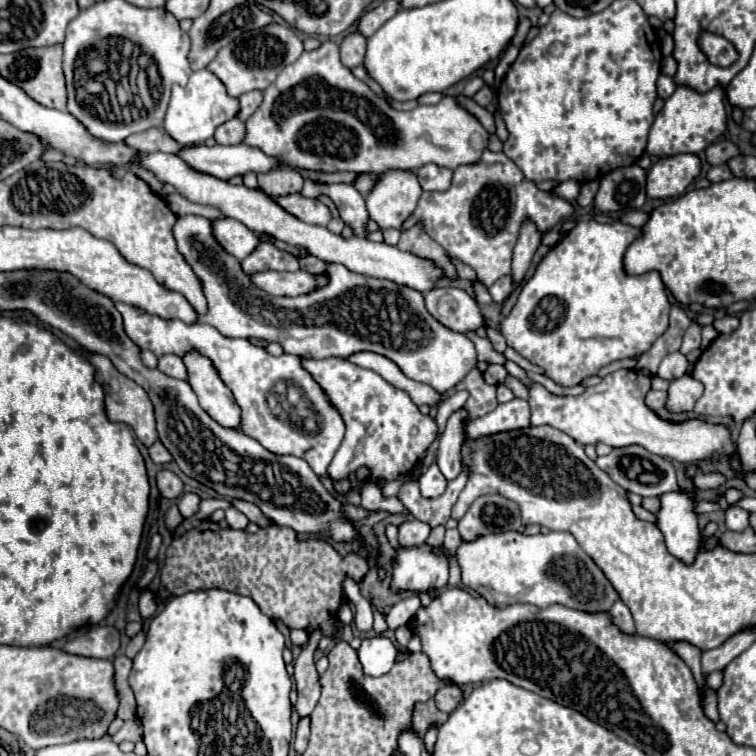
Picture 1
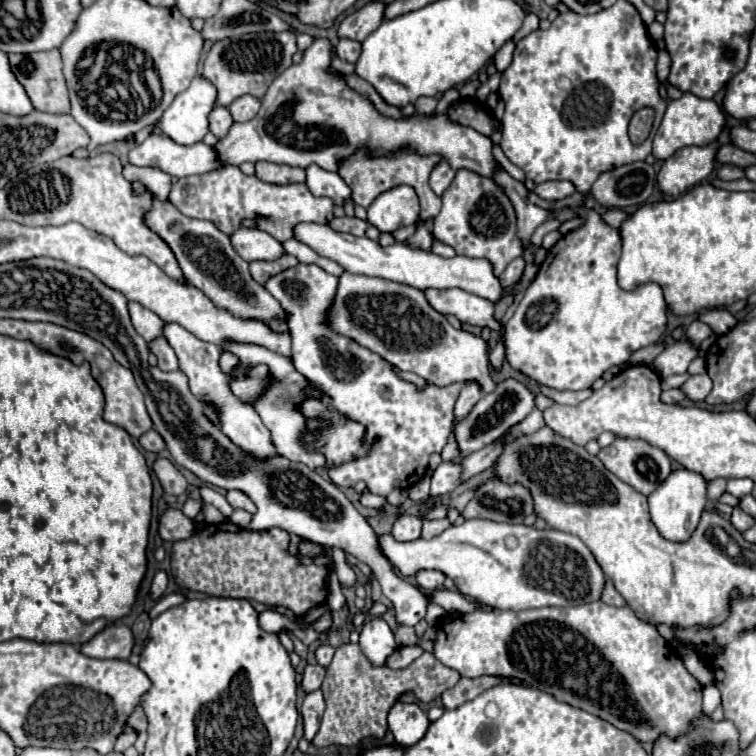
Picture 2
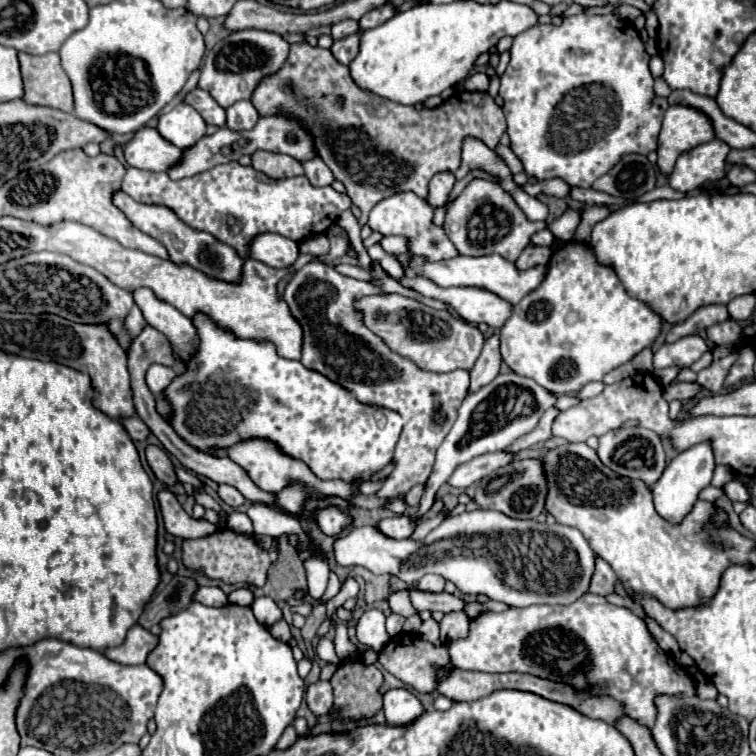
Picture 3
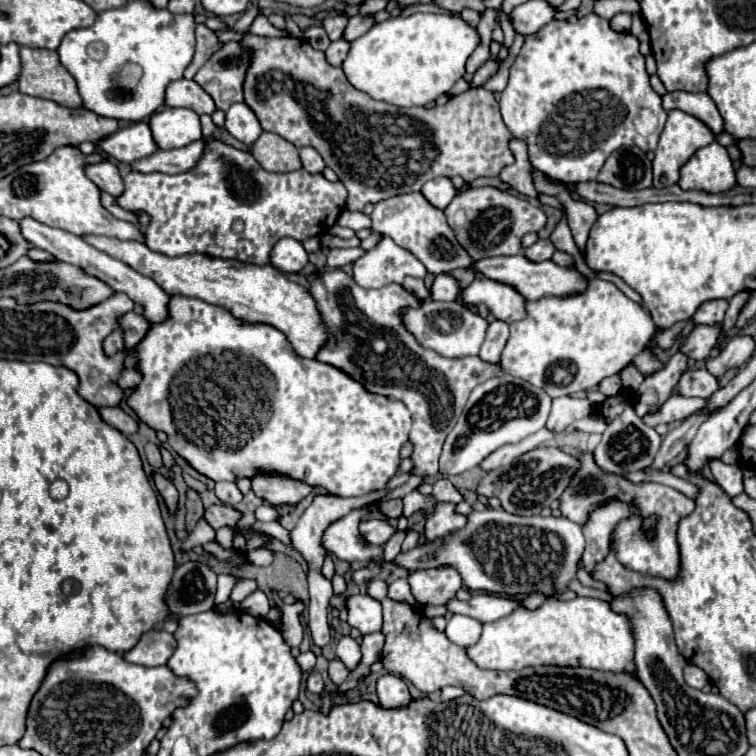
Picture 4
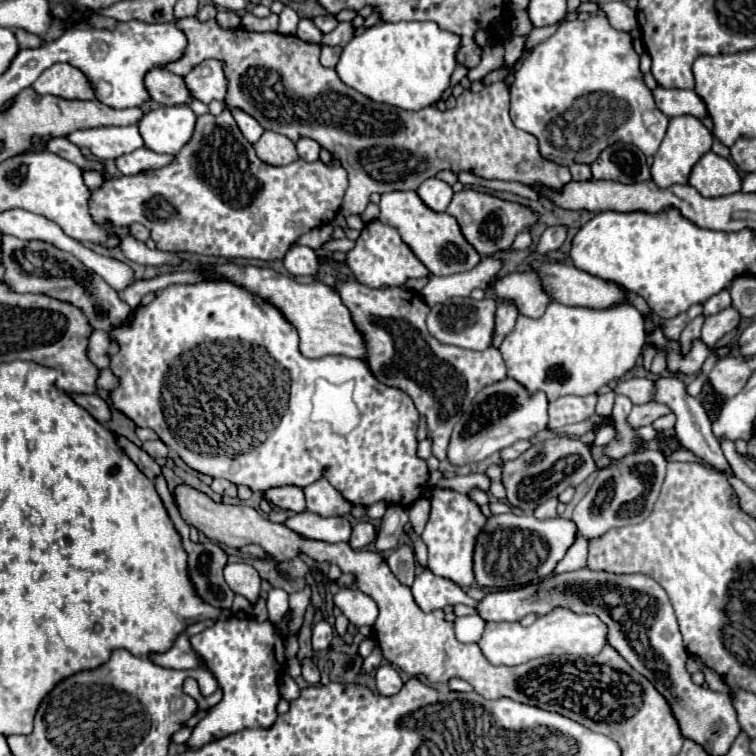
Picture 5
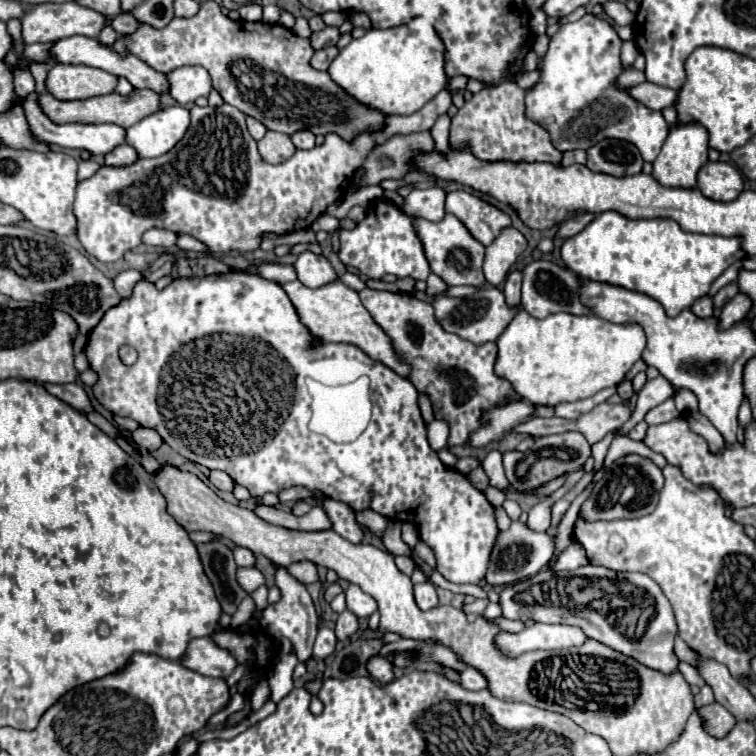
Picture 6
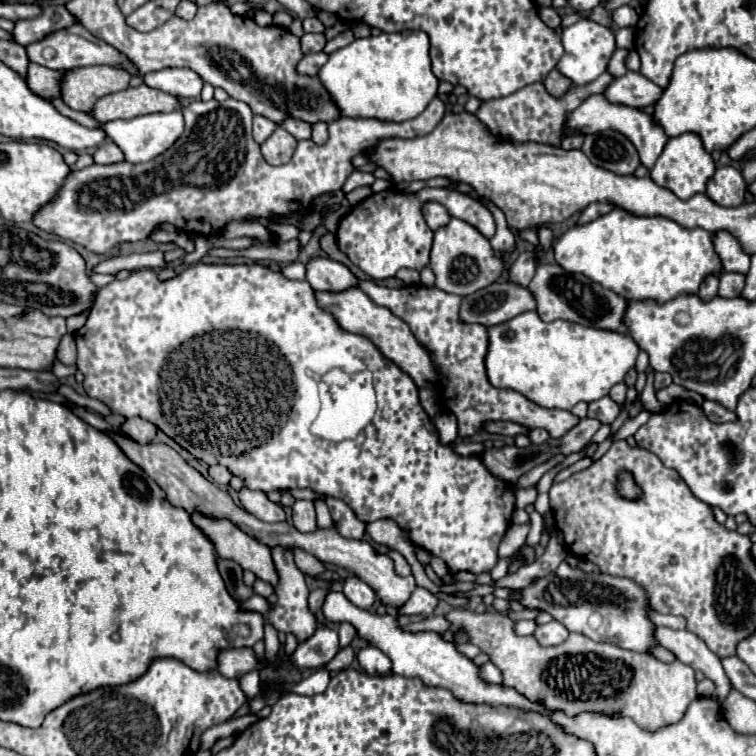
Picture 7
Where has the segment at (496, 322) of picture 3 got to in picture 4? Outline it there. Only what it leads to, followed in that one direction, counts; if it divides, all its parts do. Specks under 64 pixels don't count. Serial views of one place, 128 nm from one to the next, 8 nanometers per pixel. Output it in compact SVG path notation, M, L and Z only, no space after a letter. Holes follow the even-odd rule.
M476 278L470 286L462 290L462 304L464 306L484 304L496 320L502 320L506 324L512 324L526 316L524 298L512 286L486 278Z

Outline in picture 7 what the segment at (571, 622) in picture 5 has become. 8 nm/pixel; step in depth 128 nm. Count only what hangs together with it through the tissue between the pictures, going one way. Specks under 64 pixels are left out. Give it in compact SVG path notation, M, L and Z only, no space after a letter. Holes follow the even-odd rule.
M552 620L544 626L538 626L532 636L536 636L538 644L544 644L544 646L556 646L556 644L562 644L566 638L568 638L568 628L564 628L564 624Z

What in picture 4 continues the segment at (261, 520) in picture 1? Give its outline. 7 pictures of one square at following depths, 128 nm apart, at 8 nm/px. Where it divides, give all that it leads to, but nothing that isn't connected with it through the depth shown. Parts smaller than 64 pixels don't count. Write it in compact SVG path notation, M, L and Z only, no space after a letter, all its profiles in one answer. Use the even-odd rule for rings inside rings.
M216 482L214 494L226 506L236 506L242 500L242 492L236 488L234 482Z

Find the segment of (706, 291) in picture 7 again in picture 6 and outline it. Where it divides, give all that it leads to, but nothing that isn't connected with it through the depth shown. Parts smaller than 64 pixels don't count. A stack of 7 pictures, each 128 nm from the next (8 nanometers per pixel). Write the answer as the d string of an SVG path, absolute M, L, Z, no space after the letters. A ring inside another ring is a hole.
M702 296L700 300L694 302L694 306L690 308L698 318L710 318L714 312L712 312L712 298L710 296Z

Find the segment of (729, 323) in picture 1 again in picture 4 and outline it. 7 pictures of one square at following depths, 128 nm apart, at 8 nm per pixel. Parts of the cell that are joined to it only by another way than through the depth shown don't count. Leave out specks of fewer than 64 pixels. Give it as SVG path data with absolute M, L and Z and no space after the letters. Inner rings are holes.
M710 300L710 302L704 302L696 314L692 316L692 324L694 326L716 326L724 320L724 312L728 308L728 302L726 300Z

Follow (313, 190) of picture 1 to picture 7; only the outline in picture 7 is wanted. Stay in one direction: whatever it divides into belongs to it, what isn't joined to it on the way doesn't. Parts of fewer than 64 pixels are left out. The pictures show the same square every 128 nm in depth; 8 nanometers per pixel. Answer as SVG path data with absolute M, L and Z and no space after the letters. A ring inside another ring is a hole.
M286 118L282 124L284 130L288 130L296 140L310 140L312 136L312 126L302 122L302 120L294 120L294 118Z

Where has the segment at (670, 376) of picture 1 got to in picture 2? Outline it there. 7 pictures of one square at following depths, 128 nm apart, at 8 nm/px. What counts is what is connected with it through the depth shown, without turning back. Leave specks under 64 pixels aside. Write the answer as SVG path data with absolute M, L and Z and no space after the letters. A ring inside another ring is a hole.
M682 340L682 342L668 344L664 352L654 358L650 368L656 370L662 378L672 374L684 374L694 358L696 358L696 348L692 348L686 340Z

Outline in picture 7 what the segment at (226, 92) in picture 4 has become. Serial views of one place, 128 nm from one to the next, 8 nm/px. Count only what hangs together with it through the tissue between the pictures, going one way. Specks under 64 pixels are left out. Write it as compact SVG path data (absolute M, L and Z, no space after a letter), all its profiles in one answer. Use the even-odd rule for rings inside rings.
M164 68L144 74L144 82L150 88L164 90L176 98L198 98L204 80L190 68Z

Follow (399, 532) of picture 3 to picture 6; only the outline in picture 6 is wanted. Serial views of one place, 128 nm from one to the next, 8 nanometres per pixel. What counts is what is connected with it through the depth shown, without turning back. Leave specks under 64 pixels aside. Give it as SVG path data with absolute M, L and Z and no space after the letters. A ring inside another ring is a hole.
M328 498L328 500L324 500L324 510L328 512L330 520L334 522L334 530L336 530L342 538L350 540L352 544L358 544L358 542L362 540L364 530L362 530L362 526L356 522L354 510L348 508L348 504L336 502L336 500L330 500L330 498Z

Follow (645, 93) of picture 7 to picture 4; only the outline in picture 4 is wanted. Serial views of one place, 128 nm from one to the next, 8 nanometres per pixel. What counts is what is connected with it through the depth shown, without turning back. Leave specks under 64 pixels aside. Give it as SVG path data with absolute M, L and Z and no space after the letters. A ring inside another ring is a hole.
M668 92L664 98L662 98L662 104L664 104L664 110L674 110L674 108L680 108L682 112L688 112L696 118L700 118L716 136L724 134L724 120L714 104L714 100L702 92L702 94L692 94L692 92Z

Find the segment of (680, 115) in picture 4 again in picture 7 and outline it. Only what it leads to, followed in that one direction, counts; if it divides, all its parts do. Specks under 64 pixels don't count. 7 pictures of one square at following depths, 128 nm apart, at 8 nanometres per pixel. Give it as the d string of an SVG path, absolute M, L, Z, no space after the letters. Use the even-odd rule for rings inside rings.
M686 132L686 134L674 136L674 138L668 140L660 158L656 160L654 168L650 170L650 178L656 184L672 190L678 198L688 200L690 196L706 190L706 182L712 178L714 170L716 170L716 166L712 162L712 156L704 150L704 144L702 144L700 136L696 136L692 132Z

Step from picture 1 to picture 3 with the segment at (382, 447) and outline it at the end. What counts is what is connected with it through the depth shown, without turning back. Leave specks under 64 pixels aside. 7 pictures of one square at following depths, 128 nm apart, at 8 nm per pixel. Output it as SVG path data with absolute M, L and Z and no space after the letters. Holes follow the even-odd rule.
M310 262L286 284L284 300L304 332L300 362L306 368L328 376L328 380L352 392L362 404L388 408L402 416L404 428L392 456L394 470L376 492L380 498L392 498L406 494L416 484L426 484L432 472L436 448L456 422L458 408L468 394L470 374L466 370L454 370L448 374L426 372L414 362L394 354L362 324L362 316L352 308L354 300L378 292L380 290L372 284L342 276L328 264Z

